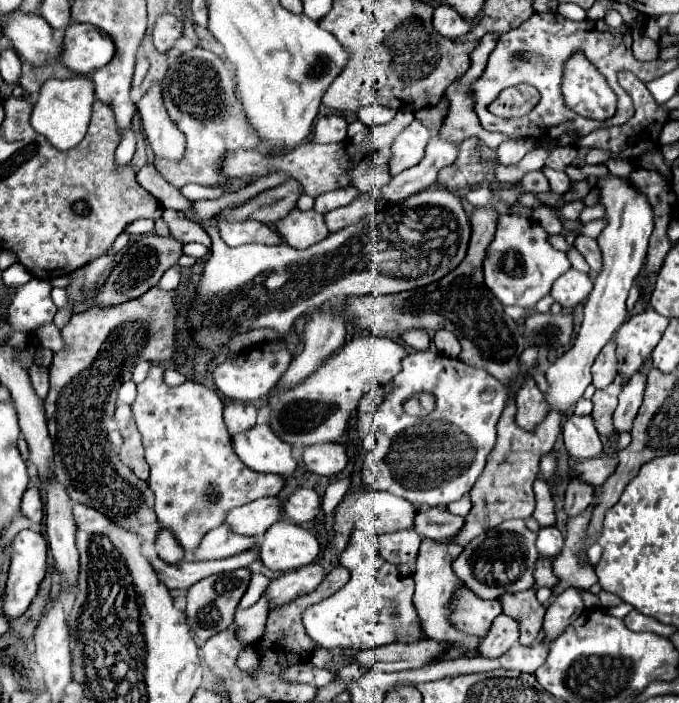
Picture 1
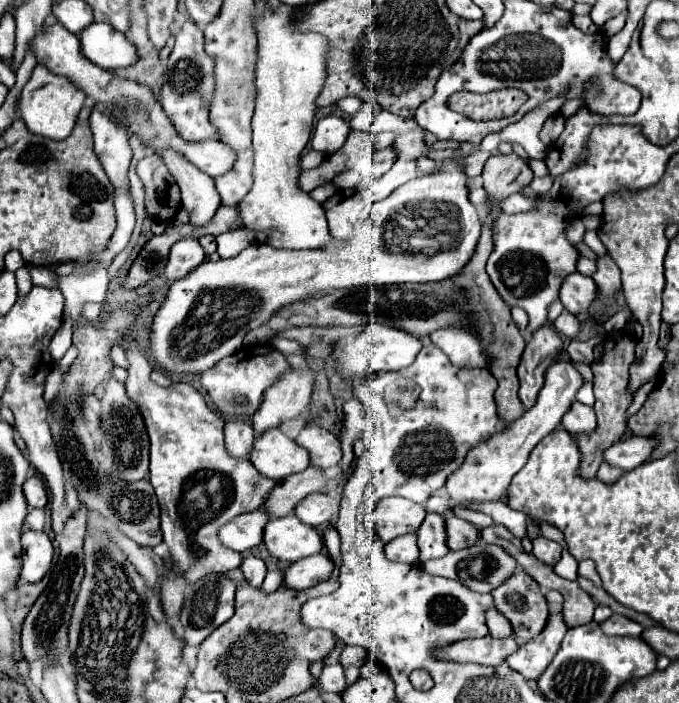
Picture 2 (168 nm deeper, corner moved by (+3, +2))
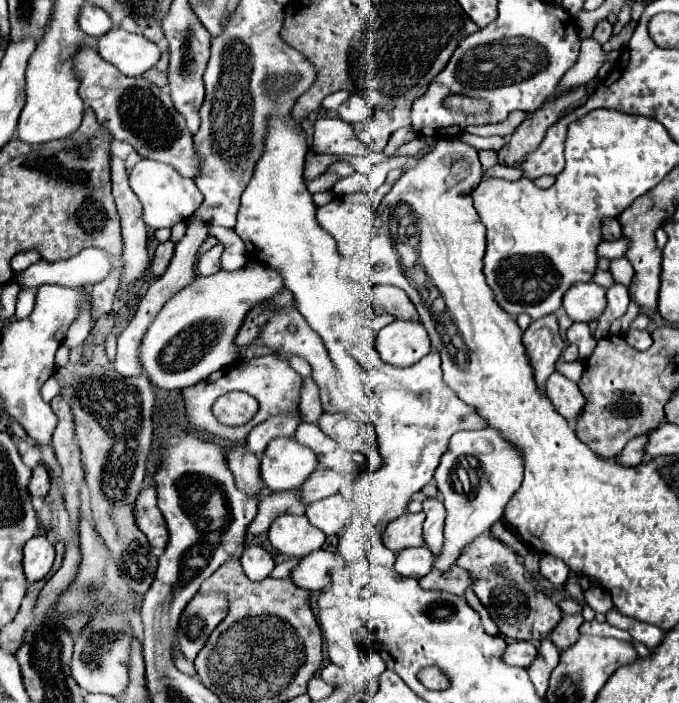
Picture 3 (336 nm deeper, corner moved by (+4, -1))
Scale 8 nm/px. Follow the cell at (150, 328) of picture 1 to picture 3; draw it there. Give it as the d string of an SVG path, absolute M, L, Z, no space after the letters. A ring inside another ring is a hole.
M144 488L136 500L136 524L148 536L150 546L164 548L168 544L166 520L156 504L156 488Z

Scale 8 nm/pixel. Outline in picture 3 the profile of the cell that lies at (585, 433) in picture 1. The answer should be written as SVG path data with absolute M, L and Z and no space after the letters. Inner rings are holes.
M560 372L550 374L550 378L546 380L546 396L552 400L556 410L570 422L574 422L580 408L584 408L584 396L580 394L578 386Z

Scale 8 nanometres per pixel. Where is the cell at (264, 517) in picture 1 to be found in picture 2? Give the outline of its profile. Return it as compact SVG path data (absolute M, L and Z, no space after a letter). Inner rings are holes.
M307 467L305 471L287 477L285 481L277 483L273 487L273 491L269 493L269 497L265 499L265 503L261 505L261 509L271 517L285 517L289 513L293 513L295 505L307 497L309 493L315 491L323 491L327 487L327 479L323 477L321 469L317 467Z

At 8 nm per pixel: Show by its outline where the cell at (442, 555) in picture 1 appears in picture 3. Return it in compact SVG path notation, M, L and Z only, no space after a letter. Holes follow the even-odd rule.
M424 498L422 502L426 512L424 522L424 540L432 554L440 552L440 544L444 542L444 504L436 498Z

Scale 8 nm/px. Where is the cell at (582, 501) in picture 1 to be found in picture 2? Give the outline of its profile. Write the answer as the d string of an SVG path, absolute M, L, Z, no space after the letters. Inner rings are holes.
M613 331L607 335L605 341L605 353L597 365L593 365L593 391L595 391L595 413L597 413L597 429L593 433L587 433L577 439L579 451L581 451L581 477L593 479L599 465L601 465L601 453L609 445L617 443L625 429L627 429L627 407L631 405L631 395L625 391L629 383L629 365L635 359L635 345L637 341L625 333L625 331Z

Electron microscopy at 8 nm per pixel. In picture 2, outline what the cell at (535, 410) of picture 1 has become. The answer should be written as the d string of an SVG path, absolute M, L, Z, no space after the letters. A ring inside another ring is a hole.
M545 325L533 333L517 369L521 383L519 399L525 405L525 409L531 409L535 405L537 393L545 383L545 371L555 359L559 359L561 351L563 351L563 341L555 329Z

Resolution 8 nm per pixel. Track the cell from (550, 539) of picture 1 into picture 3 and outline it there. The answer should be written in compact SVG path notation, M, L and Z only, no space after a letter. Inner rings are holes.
M542 556L540 560L540 574L554 586L560 586L566 582L568 574L570 574L570 568L560 560L560 558L554 558L554 556Z

